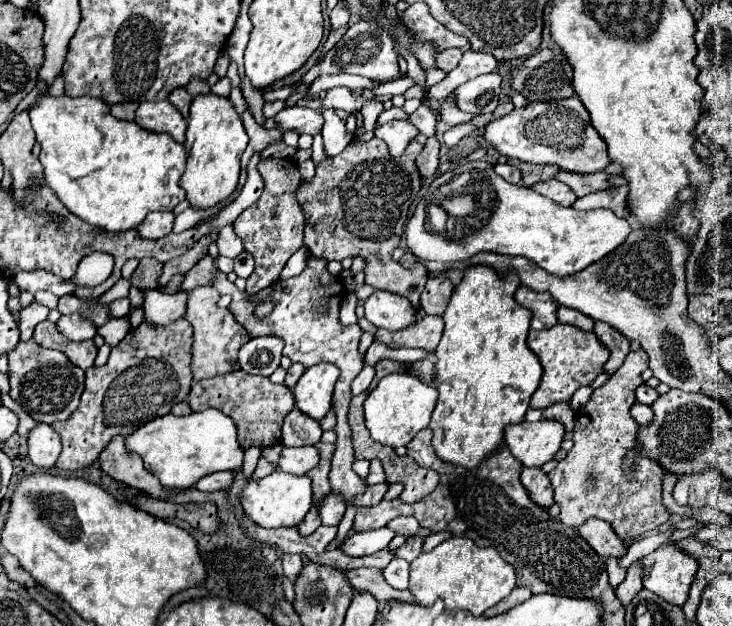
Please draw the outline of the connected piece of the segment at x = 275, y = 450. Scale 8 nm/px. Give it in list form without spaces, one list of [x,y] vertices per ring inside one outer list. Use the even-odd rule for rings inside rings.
[[[282,443],[272,445],[272,447],[262,447],[262,457],[268,459],[274,467],[278,467],[278,459],[280,459],[280,451],[282,451],[282,449],[284,449]]]

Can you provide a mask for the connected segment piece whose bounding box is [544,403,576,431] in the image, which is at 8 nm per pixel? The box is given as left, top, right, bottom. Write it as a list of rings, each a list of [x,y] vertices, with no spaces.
[[[556,403],[556,405],[548,407],[544,411],[544,419],[558,419],[558,421],[562,421],[564,427],[566,427],[566,431],[572,431],[574,425],[576,425],[574,411],[566,403]]]

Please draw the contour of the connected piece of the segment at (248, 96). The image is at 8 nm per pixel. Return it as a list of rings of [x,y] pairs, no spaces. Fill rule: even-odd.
[[[244,79],[244,85],[242,85],[242,95],[244,99],[248,101],[248,111],[254,115],[254,119],[262,125],[264,123],[264,115],[262,115],[262,105],[264,105],[264,99],[262,99],[262,93],[256,91],[248,79]]]

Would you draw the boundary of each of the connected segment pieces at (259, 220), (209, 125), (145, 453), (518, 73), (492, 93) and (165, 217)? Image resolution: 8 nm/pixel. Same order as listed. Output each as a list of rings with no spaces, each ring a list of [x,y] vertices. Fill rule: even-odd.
[[[294,157],[262,159],[258,163],[258,171],[264,179],[264,191],[260,199],[248,209],[244,209],[232,225],[234,233],[242,239],[244,249],[256,261],[254,273],[248,277],[246,293],[258,293],[260,289],[276,283],[282,267],[292,257],[292,253],[298,247],[302,247],[302,239],[304,239],[304,213],[300,203],[296,201],[296,191],[302,183],[302,175],[296,159]]]
[[[214,93],[194,97],[184,143],[188,151],[188,165],[180,179],[180,187],[186,191],[186,199],[192,207],[214,207],[234,191],[240,175],[240,157],[246,145],[248,135],[242,127],[240,115],[236,113],[228,97]]]
[[[212,407],[200,413],[190,413],[188,417],[176,417],[172,413],[156,417],[132,435],[128,435],[126,447],[128,451],[138,453],[142,457],[144,467],[152,475],[156,475],[164,487],[188,489],[196,485],[196,489],[200,491],[228,491],[234,483],[232,471],[242,467],[244,453],[244,449],[238,443],[238,431],[232,419],[228,419],[228,415],[224,415],[220,409]],[[174,481],[182,481],[182,485]]]
[[[542,49],[518,69],[512,69],[512,87],[530,103],[572,97],[572,65],[564,59],[564,53]]]
[[[498,73],[480,75],[456,89],[458,107],[460,111],[472,115],[492,113],[500,103],[500,91],[502,91],[502,77]]]
[[[156,211],[152,215],[148,215],[140,227],[138,227],[138,233],[144,237],[144,239],[160,239],[164,235],[168,235],[174,227],[174,219],[176,215],[172,211]]]

